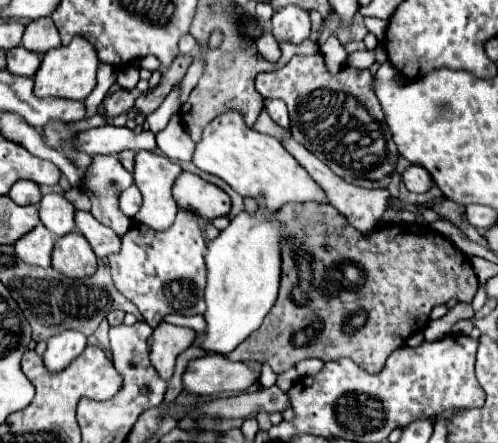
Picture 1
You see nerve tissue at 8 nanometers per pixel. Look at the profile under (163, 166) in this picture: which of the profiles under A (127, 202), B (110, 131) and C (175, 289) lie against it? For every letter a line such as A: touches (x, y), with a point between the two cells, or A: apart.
A: touches (141, 198)
B: touches (145, 150)
C: touches (155, 228)

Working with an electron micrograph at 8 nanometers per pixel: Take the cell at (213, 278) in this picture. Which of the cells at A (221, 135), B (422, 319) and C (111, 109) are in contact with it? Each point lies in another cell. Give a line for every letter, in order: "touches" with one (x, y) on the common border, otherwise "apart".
A: touches (265, 208)
B: touches (279, 280)
C: apart

